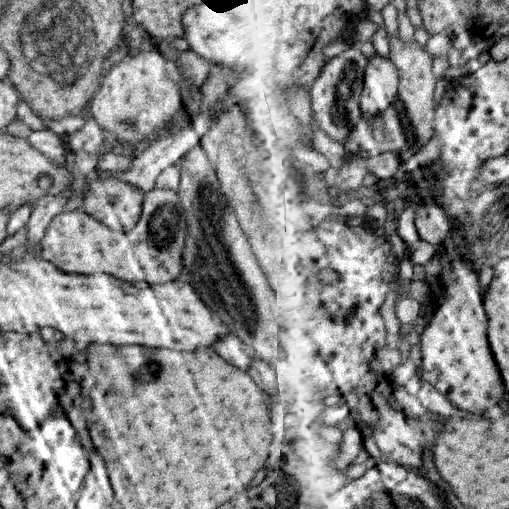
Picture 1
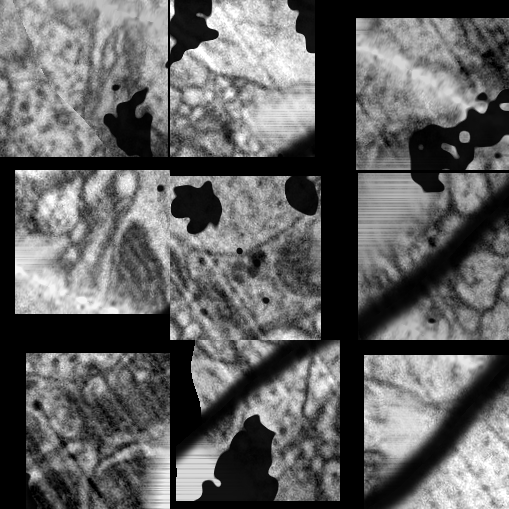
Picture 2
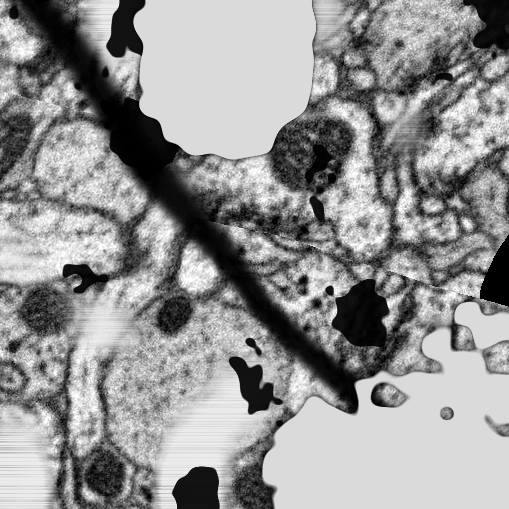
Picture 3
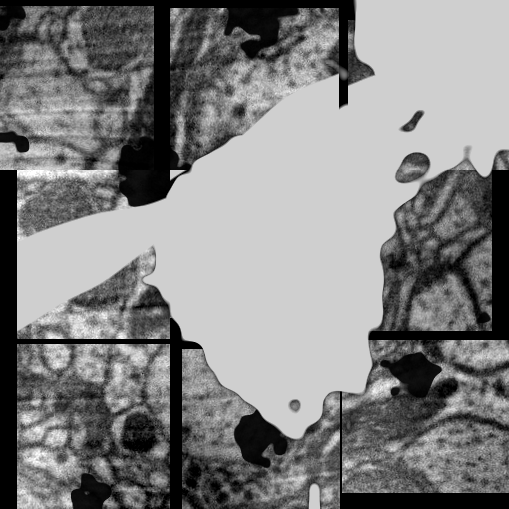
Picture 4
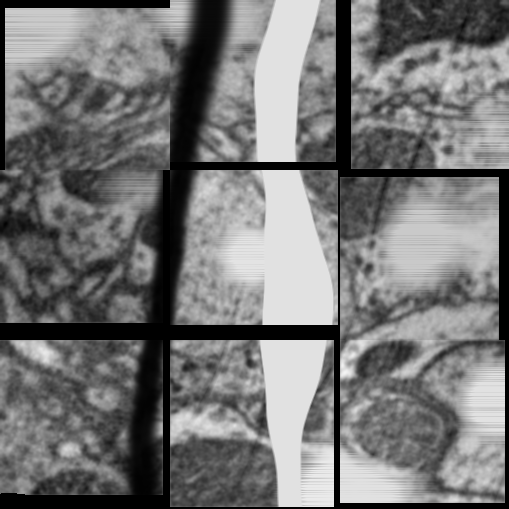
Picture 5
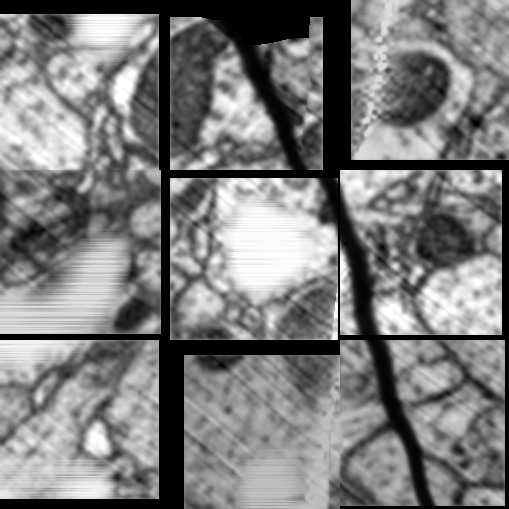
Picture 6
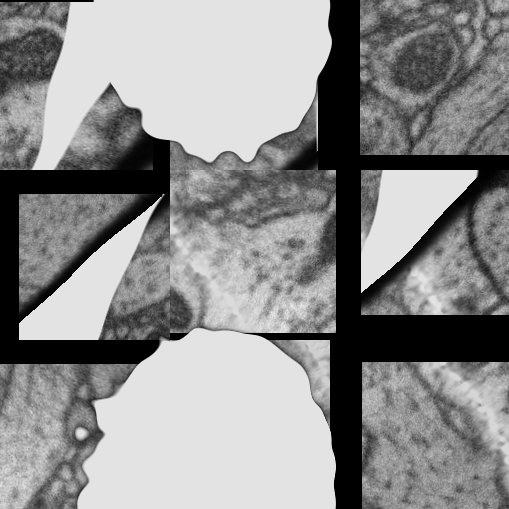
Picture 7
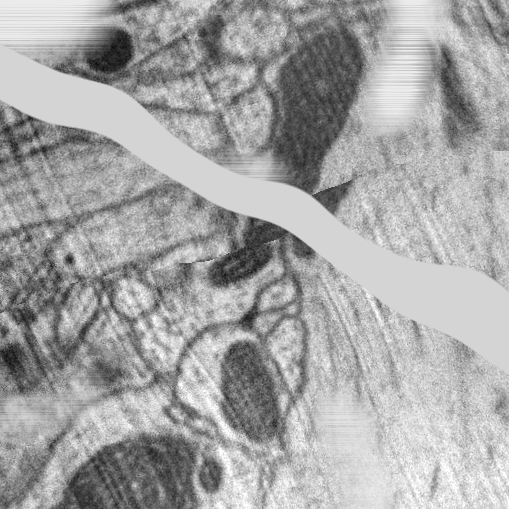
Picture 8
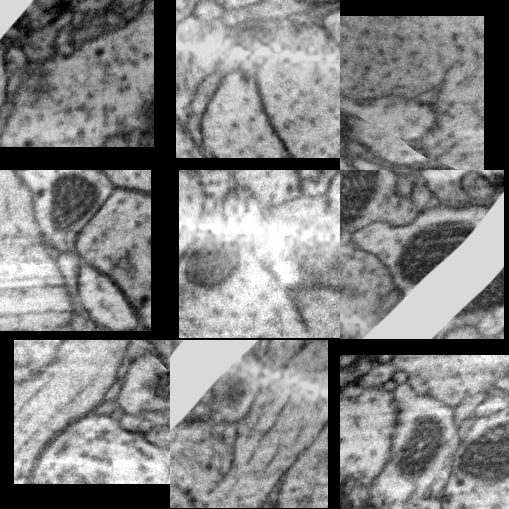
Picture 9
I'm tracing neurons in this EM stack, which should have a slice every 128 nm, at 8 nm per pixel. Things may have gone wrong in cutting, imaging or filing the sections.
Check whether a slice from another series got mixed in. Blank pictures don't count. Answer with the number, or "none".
8

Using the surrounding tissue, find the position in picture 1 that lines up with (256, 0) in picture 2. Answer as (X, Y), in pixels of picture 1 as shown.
(6, 256)

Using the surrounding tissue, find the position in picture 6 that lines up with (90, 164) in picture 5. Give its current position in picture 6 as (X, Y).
(33, 274)

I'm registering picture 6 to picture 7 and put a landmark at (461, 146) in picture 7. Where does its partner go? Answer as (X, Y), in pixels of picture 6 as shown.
(112, 380)

